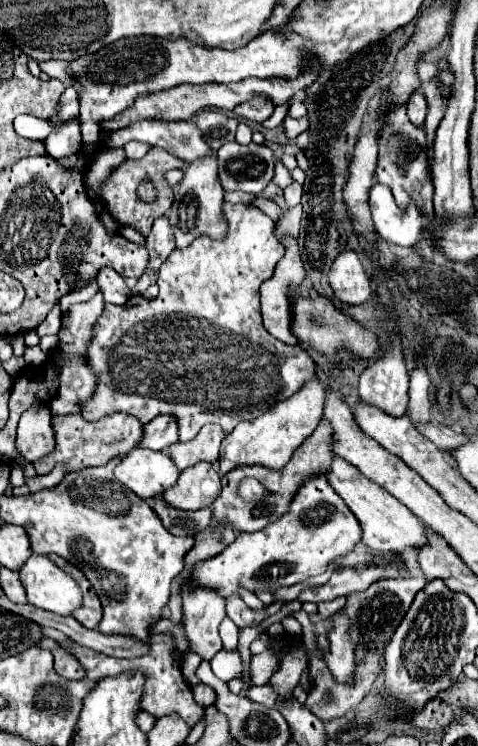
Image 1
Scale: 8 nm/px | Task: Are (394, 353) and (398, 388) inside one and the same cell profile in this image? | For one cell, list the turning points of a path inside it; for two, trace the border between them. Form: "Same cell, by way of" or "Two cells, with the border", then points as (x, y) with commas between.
Same cell, by way of (397, 372)

